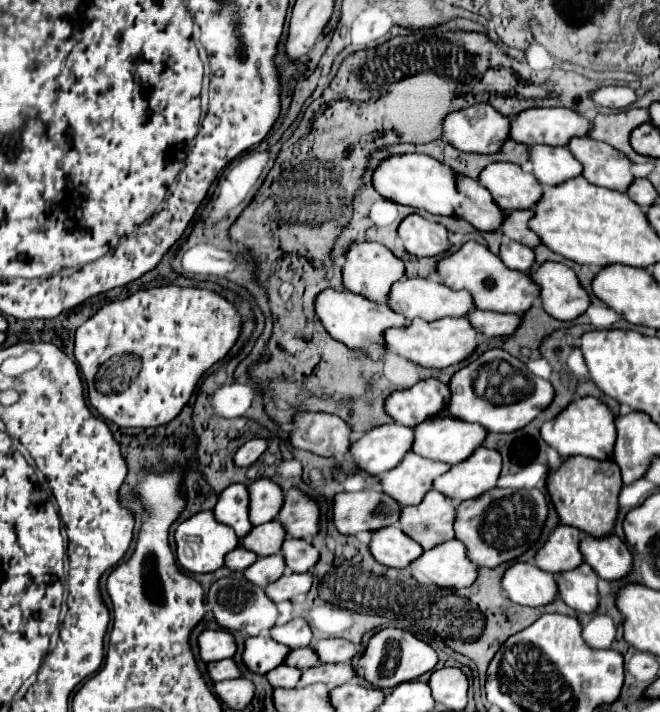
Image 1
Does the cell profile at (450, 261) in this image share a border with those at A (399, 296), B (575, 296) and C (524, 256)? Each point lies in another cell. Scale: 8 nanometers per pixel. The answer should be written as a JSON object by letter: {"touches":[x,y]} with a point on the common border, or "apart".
{"A":{"touches":[456,289]},"B":{"touches":[537,285]},"C":{"touches":[510,267]}}

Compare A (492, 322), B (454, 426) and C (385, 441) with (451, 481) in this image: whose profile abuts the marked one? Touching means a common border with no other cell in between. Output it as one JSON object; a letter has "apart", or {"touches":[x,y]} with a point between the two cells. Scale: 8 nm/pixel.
{"A":"apart","B":{"touches":[469,458]},"C":"apart"}

